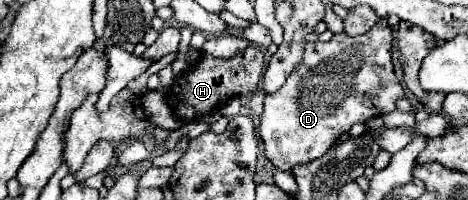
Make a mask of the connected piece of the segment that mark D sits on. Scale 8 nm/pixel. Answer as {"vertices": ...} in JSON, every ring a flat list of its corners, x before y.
{"vertices":[[380,19,368,33,358,37,340,33,334,35,328,43,306,43,302,63,290,73,286,83,276,93,266,95,264,99,264,111,260,115,260,137,264,141,264,153,270,163,280,171,290,171,298,163,308,163,322,157,342,133,350,131,354,123,366,123,372,117,396,109,396,101,404,97,404,91,394,75,390,55,392,29,386,25,386,19]]}

